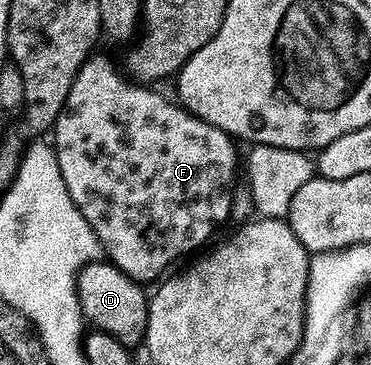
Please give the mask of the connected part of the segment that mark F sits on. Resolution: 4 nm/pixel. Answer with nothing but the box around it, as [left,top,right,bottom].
[51,51,239,282]

